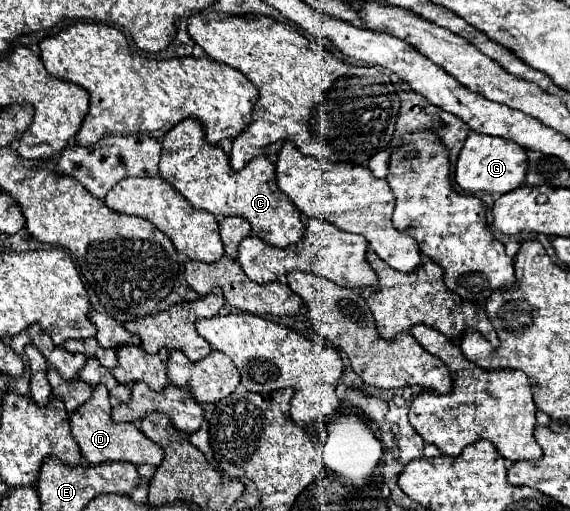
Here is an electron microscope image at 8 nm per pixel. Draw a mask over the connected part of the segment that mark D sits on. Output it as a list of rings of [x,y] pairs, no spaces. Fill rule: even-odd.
[[[98,385],[94,389],[94,395],[76,411],[70,415],[70,429],[72,437],[76,439],[82,457],[86,459],[88,465],[100,465],[106,461],[128,461],[132,465],[152,465],[158,467],[164,453],[162,447],[148,441],[140,429],[136,429],[132,423],[114,423],[110,419],[112,403],[108,397],[108,391],[104,385]]]

